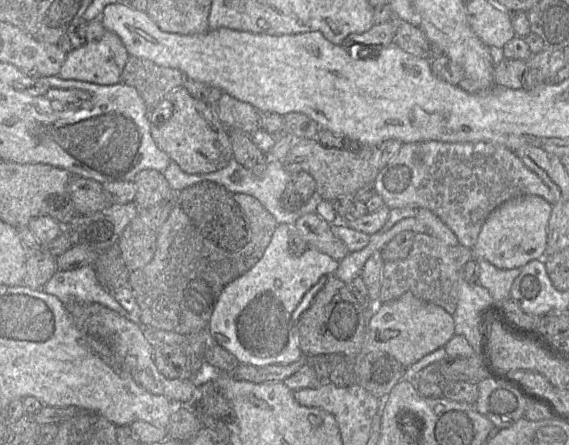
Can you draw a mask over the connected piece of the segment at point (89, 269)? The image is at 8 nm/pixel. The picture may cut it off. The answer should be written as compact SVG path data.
M94 264L68 271L57 270L41 289L57 297L66 308L74 303L96 303L133 321L131 314L99 284Z

